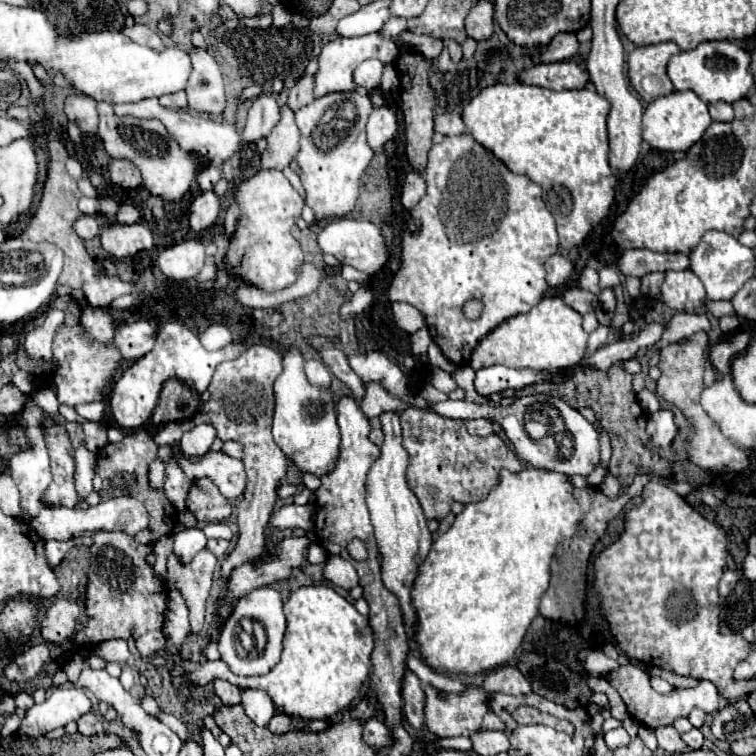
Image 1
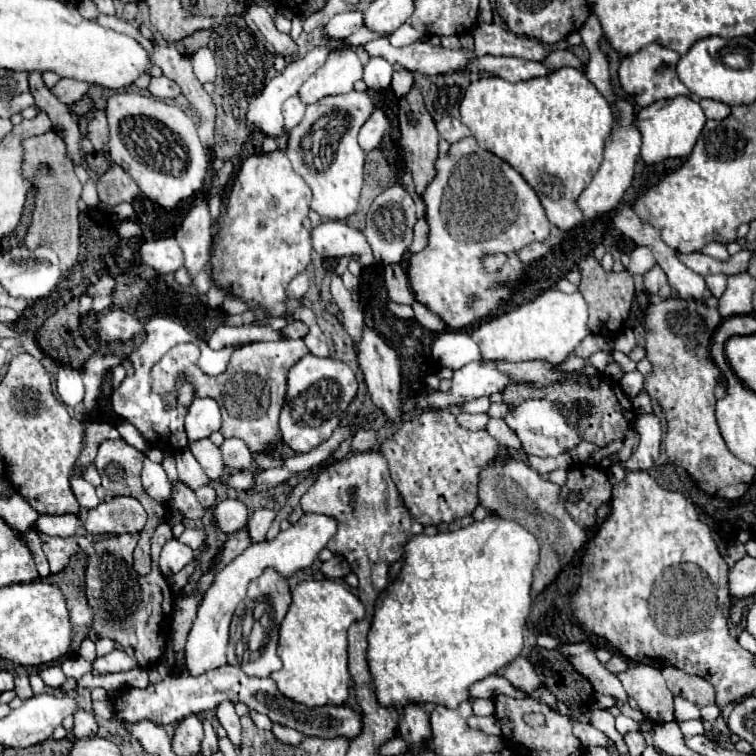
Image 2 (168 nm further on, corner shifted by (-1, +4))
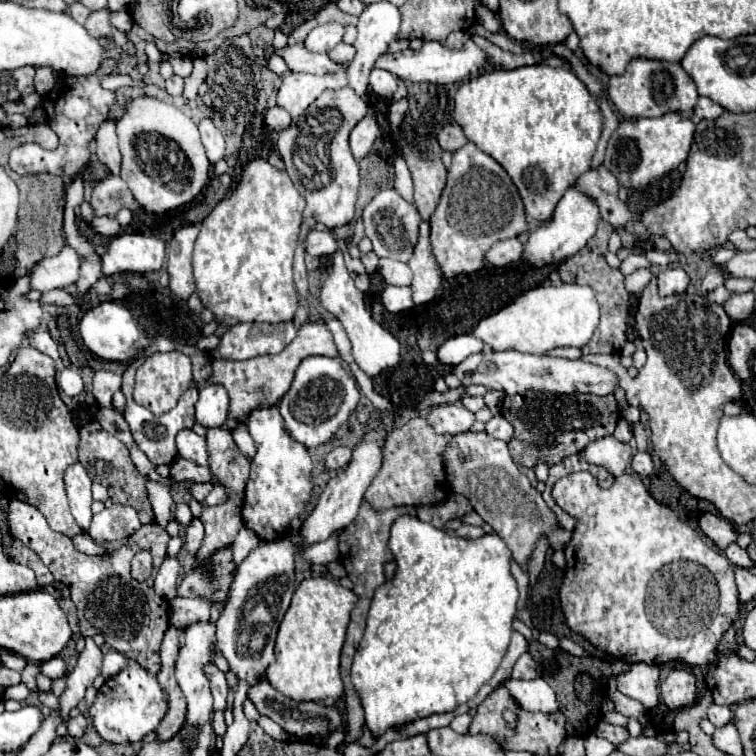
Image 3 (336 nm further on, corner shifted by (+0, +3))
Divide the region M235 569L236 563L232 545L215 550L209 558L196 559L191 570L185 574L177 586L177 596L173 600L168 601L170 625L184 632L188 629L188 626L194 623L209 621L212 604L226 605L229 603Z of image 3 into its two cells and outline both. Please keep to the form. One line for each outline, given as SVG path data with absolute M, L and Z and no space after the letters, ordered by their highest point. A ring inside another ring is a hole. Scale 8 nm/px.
M232 545L194 562L176 588L177 596L205 598L212 604L229 603L236 569Z
M175 596L168 601L169 622L183 632L194 623L209 621L212 603L205 598Z

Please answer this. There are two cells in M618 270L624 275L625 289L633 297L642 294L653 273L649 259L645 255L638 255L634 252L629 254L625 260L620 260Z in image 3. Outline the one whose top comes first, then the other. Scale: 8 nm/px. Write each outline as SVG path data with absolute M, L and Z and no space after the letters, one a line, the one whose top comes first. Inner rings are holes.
M631 253L625 260L620 260L618 270L623 275L633 274L635 270L650 269L652 270L651 263L645 255L638 255L638 253Z
M640 269L635 270L633 274L624 275L625 289L627 289L633 297L641 295L645 285L649 283L649 280L651 280L652 273L653 270Z

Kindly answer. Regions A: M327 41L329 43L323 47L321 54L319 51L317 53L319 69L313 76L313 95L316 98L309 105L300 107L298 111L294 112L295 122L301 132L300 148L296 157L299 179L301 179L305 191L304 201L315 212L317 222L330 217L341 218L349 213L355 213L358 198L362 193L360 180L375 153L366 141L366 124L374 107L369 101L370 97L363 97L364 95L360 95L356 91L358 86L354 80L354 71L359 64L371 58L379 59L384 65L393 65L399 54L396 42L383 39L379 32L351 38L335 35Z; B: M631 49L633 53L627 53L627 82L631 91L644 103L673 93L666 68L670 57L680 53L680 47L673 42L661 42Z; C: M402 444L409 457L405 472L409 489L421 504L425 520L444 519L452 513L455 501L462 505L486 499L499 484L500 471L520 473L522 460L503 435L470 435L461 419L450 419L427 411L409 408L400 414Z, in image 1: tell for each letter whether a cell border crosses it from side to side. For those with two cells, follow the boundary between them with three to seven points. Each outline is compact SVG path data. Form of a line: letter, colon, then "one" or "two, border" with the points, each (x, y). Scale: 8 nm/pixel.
A: two, border (355, 90), (328, 92), (316, 98)
B: one
C: one

